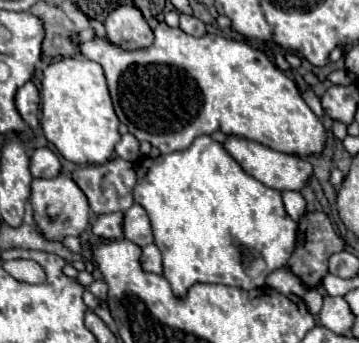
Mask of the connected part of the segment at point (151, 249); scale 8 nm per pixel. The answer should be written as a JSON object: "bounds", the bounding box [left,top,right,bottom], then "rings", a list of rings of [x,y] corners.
{"bounds":[141,244,161,274],"rings":[[[149,244],[143,248],[141,254],[141,268],[145,272],[153,272],[153,274],[161,274],[161,252],[155,244]]]}

